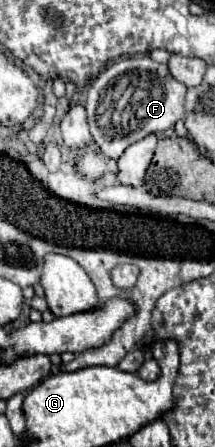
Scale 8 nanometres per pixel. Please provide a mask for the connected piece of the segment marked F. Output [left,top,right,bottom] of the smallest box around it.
[85,54,185,160]

